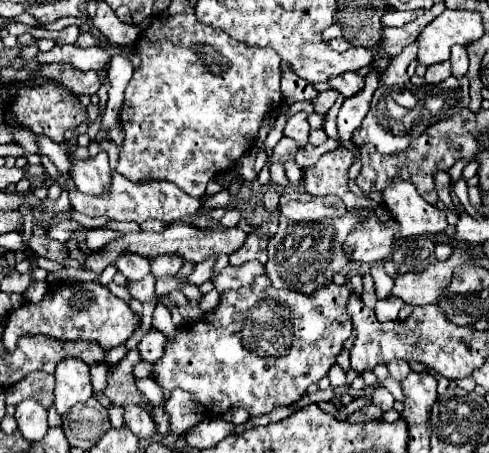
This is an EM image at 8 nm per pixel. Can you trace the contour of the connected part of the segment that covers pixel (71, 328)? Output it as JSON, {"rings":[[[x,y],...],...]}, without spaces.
{"rings":[[[80,282],[80,284],[64,284],[54,290],[48,290],[42,302],[32,304],[26,302],[20,308],[12,310],[4,322],[2,344],[6,352],[16,348],[16,340],[22,336],[44,334],[56,340],[90,340],[100,342],[102,348],[110,350],[130,338],[130,334],[140,324],[140,318],[130,310],[130,306],[116,298],[106,286],[98,282]]]}

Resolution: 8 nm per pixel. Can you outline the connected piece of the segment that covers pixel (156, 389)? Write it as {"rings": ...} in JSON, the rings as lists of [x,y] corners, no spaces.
{"rings":[[[146,378],[146,380],[138,380],[136,386],[140,388],[140,392],[148,398],[148,402],[154,406],[154,408],[162,408],[166,406],[166,398],[164,398],[164,390],[162,386],[154,380],[154,378]]]}

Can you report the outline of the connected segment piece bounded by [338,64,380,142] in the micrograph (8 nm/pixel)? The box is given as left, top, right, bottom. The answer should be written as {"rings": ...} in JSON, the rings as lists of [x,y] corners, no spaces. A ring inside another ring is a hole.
{"rings":[[[370,64],[370,72],[364,78],[364,88],[356,94],[344,100],[340,112],[338,112],[338,136],[342,142],[348,142],[352,132],[360,126],[360,122],[364,120],[364,116],[368,114],[370,108],[370,100],[374,90],[380,86],[378,82],[378,72],[374,68],[374,64]]]}

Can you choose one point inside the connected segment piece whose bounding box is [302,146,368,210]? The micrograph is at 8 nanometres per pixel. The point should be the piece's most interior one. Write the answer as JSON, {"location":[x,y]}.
{"location":[329,175]}

